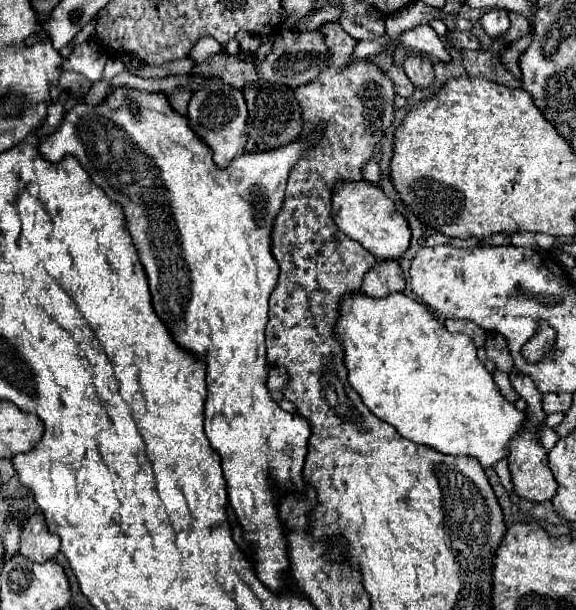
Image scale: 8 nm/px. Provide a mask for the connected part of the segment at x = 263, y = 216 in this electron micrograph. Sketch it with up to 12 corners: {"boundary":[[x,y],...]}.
{"boundary":[[165,93],[41,141],[123,207],[155,313],[277,591],[311,423],[267,387],[271,231],[299,137],[227,169]]}

